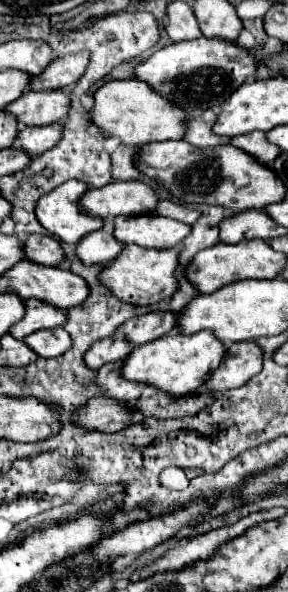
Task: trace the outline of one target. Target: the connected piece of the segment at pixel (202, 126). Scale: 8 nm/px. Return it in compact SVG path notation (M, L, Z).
M206 109L204 113L200 115L194 115L186 121L186 137L184 141L192 143L194 147L200 147L200 149L206 149L206 147L218 147L218 145L228 145L230 139L228 137L222 137L222 135L216 135L212 131L216 123L216 113L212 109Z

